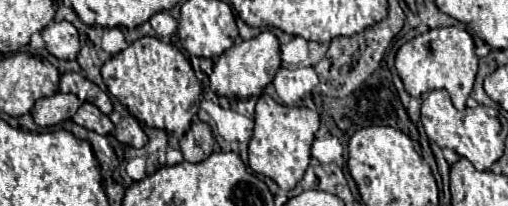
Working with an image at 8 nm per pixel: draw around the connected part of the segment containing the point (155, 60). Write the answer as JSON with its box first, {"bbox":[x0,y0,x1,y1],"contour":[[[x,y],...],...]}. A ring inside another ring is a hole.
{"bbox":[102,36,202,136],"contour":[[[154,36],[138,38],[126,50],[112,56],[102,66],[102,80],[108,92],[116,96],[142,124],[164,128],[178,136],[190,128],[192,116],[200,108],[202,88],[188,58],[176,46],[164,44]],[[190,94],[194,96],[194,104],[190,104]]]}

